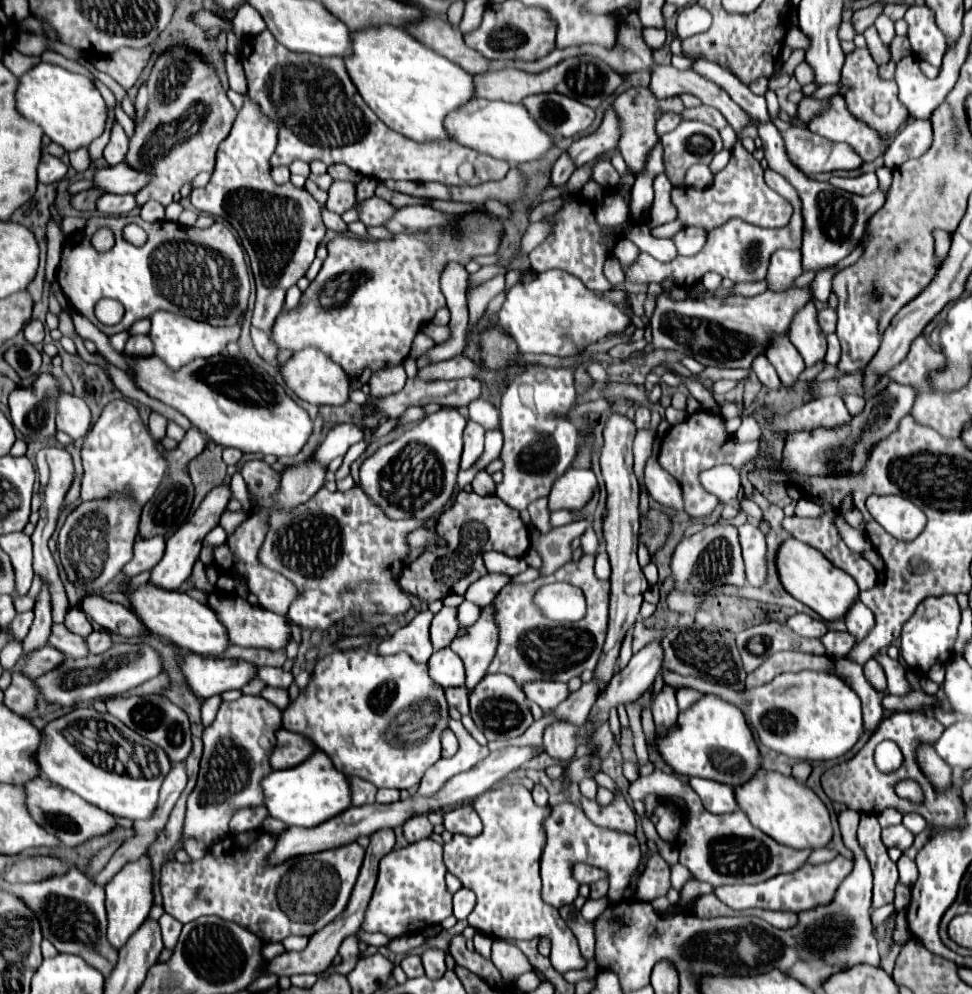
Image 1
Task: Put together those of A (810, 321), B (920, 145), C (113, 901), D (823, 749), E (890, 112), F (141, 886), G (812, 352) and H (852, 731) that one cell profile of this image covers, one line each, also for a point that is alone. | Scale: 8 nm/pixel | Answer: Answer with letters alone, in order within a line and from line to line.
A G
B
C F
D H
E

